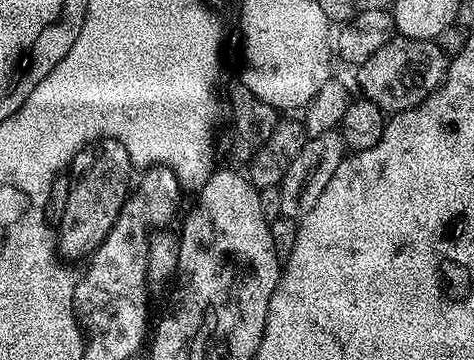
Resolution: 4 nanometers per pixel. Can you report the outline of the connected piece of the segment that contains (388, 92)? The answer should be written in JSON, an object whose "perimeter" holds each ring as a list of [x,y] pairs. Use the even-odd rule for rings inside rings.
{"perimeter":[[[393,37],[369,61],[358,64],[362,98],[373,101],[384,113],[398,113],[416,107],[439,88],[447,76],[448,55],[430,39]]]}

